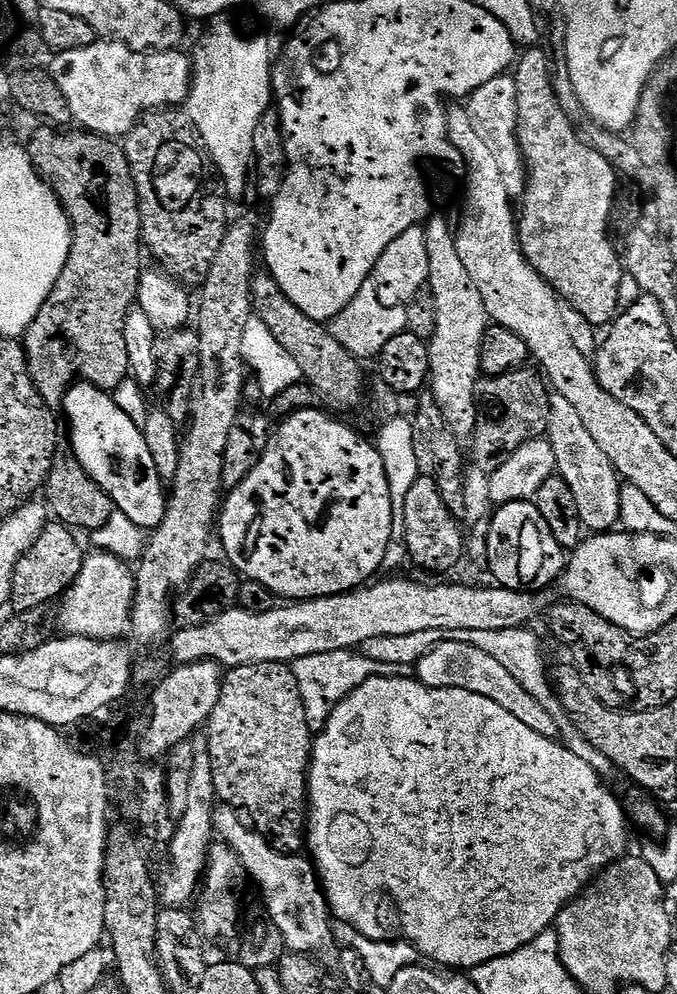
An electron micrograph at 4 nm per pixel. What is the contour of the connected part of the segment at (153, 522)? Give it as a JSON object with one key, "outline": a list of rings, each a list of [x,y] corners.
{"outline":[[[77,382],[68,389],[62,409],[72,427],[70,451],[90,474],[90,478],[110,497],[115,511],[121,512],[143,530],[155,530],[166,507],[166,488],[146,446],[143,427],[118,407],[105,389]]]}

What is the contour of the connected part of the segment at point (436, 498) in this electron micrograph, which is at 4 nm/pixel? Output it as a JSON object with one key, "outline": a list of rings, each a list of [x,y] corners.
{"outline":[[[421,475],[406,494],[402,522],[404,546],[418,567],[434,574],[442,574],[459,564],[464,552],[464,540],[459,528],[461,525],[446,508],[436,483],[430,477]]]}

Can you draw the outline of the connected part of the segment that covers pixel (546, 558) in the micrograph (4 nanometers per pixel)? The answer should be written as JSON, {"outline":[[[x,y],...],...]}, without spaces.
{"outline":[[[519,500],[499,505],[492,516],[492,525],[488,528],[488,568],[497,585],[515,592],[539,593],[559,581],[566,567],[566,552],[561,548],[550,526],[540,517],[538,506],[532,500]]]}

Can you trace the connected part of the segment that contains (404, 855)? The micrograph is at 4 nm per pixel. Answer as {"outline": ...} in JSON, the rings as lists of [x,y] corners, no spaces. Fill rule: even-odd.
{"outline":[[[376,675],[366,682],[362,682],[357,689],[354,689],[329,716],[328,724],[315,737],[312,745],[312,763],[308,766],[308,802],[310,805],[310,815],[306,829],[306,840],[310,845],[310,859],[316,869],[317,876],[320,877],[320,886],[324,889],[324,896],[328,899],[328,906],[331,915],[335,917],[341,925],[347,926],[354,932],[360,932],[368,940],[405,940],[408,944],[416,947],[417,953],[421,957],[429,956],[437,965],[448,970],[471,970],[490,962],[494,958],[502,958],[514,954],[519,948],[526,947],[538,934],[549,931],[555,925],[558,914],[572,900],[575,900],[609,864],[621,859],[625,855],[624,847],[628,844],[629,821],[626,819],[626,808],[623,808],[618,801],[612,797],[612,792],[607,788],[605,781],[578,754],[574,754],[572,749],[565,746],[559,739],[543,737],[530,730],[525,723],[518,721],[514,714],[504,710],[502,706],[489,698],[482,697],[481,694],[470,693],[462,689],[432,689],[424,685],[417,678],[408,679],[400,676]]]}

